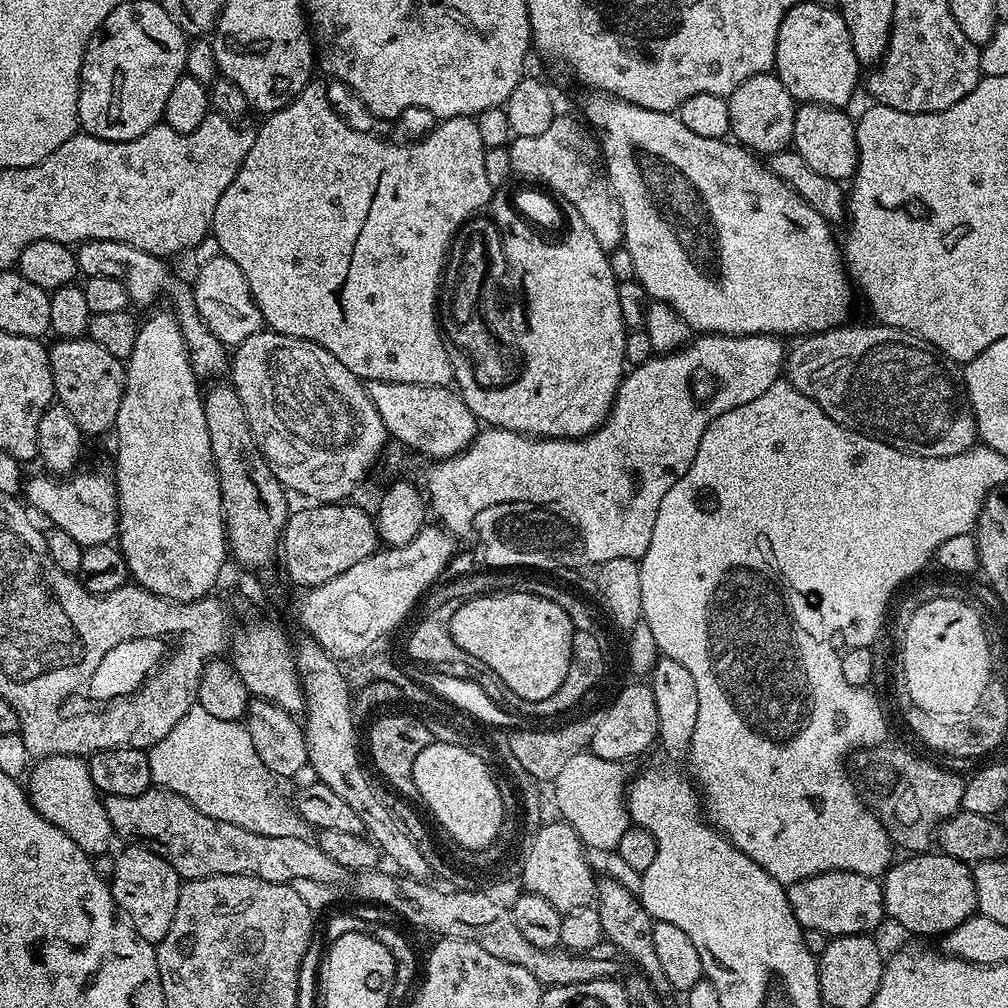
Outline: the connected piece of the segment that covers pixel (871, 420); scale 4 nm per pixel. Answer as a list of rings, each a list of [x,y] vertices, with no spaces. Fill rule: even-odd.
[[[841,326],[830,328],[827,332],[814,332],[797,339],[796,345],[789,347],[786,352],[786,379],[806,398],[810,398],[834,422],[838,422],[844,428],[849,428],[855,432],[862,433],[863,436],[874,438],[883,444],[894,446],[903,452],[909,452],[911,456],[933,456],[934,458],[946,458],[954,454],[962,454],[977,443],[976,423],[972,408],[968,404],[968,397],[964,394],[964,385],[953,361],[949,360],[943,352],[939,352],[930,342],[926,342],[920,336],[912,332],[904,332],[901,328],[886,328],[875,326],[876,328],[848,328]]]

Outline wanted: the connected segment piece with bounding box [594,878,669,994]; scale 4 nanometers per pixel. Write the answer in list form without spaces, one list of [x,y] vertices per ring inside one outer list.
[[[600,878],[596,881],[596,899],[594,906],[598,910],[598,918],[602,918],[604,940],[612,944],[621,953],[624,952],[637,964],[639,973],[646,977],[660,994],[669,991],[666,978],[662,974],[662,966],[658,962],[658,954],[654,951],[653,919],[641,906],[639,895],[611,878]]]

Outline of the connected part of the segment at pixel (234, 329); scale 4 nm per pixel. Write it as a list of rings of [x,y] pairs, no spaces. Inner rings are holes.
[[[222,254],[215,255],[197,270],[196,284],[191,285],[192,297],[209,332],[213,332],[225,346],[235,346],[261,331],[265,322],[254,302],[254,294],[250,294],[246,274],[242,274],[242,270],[238,270],[230,258]]]

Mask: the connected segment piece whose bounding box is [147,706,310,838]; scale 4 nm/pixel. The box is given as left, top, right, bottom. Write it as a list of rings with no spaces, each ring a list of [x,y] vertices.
[[[193,706],[182,722],[178,722],[162,742],[147,749],[147,753],[153,785],[186,798],[186,802],[202,810],[202,814],[270,838],[305,838],[309,835],[309,825],[280,805],[280,796],[276,793],[277,777],[258,758],[243,723],[218,718]]]

